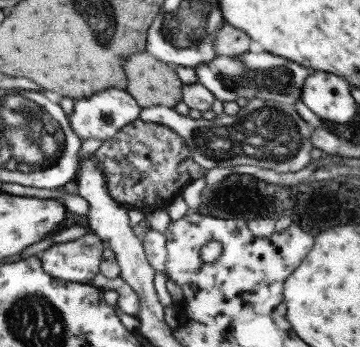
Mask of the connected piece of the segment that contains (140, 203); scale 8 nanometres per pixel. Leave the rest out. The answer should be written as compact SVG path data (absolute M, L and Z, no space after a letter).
M136 118L112 137L103 140L94 157L102 167L108 195L127 209L138 209L144 213L166 207L188 183L203 177L205 169L192 160L188 149L186 142L168 127L144 123Z

